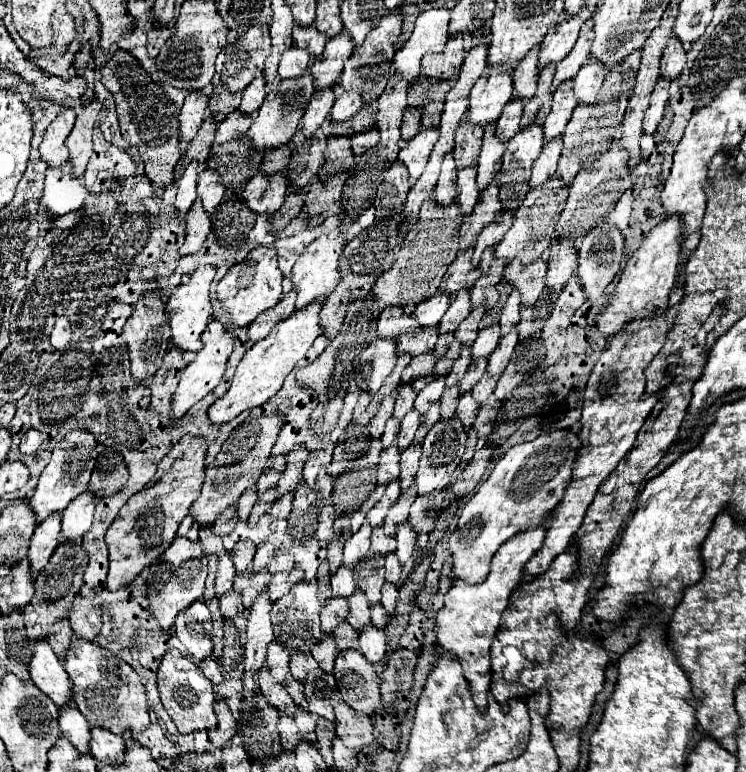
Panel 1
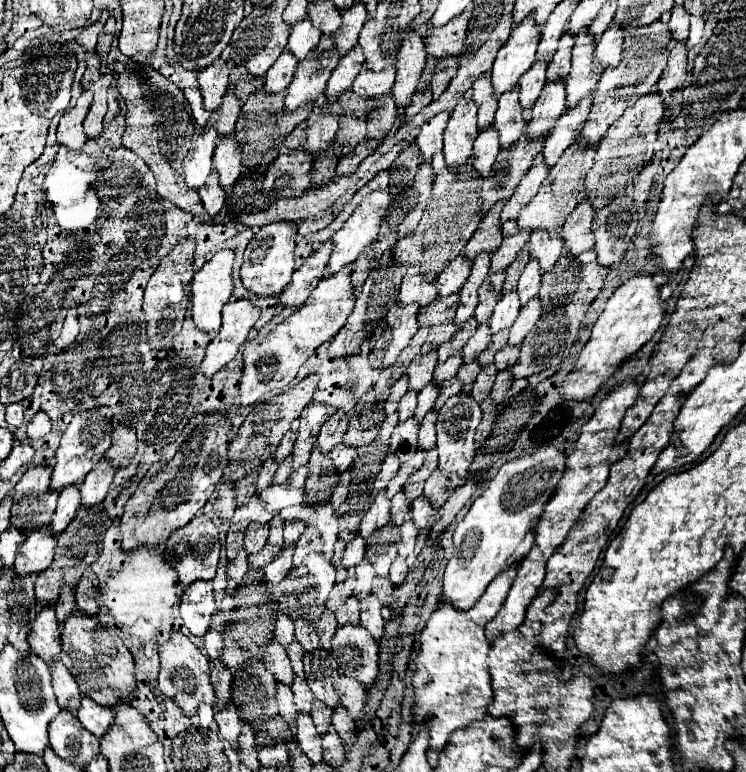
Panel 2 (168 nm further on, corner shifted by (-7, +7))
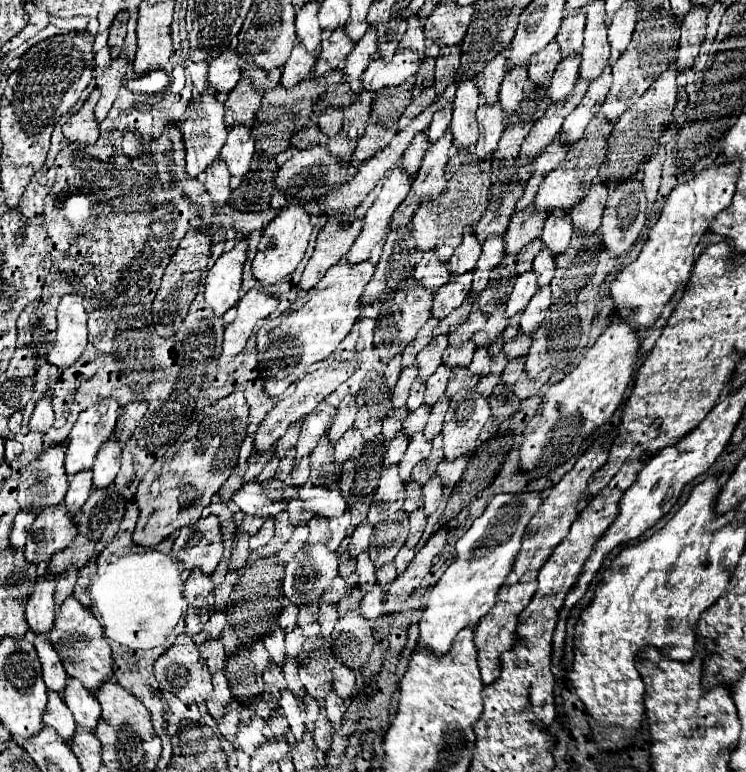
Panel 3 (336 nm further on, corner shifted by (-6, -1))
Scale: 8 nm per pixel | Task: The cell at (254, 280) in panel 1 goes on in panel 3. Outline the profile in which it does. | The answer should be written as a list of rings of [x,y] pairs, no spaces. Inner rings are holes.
[[[287,204],[281,210],[281,214],[271,224],[267,224],[267,228],[263,230],[263,236],[259,240],[259,246],[257,246],[259,252],[255,254],[255,258],[251,262],[251,272],[261,286],[279,284],[297,268],[297,264],[301,262],[301,258],[307,250],[311,228],[313,226],[311,226],[309,214],[303,212],[303,208],[297,204]]]

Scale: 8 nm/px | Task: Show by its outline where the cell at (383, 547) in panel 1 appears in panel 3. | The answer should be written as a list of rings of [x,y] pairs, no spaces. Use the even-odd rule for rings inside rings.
[[[409,480],[405,484],[405,504],[403,504],[403,512],[405,514],[411,514],[415,510],[419,510],[419,506],[423,504],[423,494],[421,494],[421,486],[413,480]]]

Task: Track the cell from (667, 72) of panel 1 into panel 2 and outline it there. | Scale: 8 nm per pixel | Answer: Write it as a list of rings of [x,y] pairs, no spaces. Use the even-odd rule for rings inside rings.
[[[676,4],[672,8],[672,18],[670,18],[670,32],[674,40],[686,40],[688,38],[688,24],[690,24],[690,14],[684,12],[682,4]]]

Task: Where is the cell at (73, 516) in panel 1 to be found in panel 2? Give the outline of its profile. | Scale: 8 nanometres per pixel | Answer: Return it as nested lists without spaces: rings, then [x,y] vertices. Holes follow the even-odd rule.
[[[100,460],[100,464],[96,464],[96,468],[92,468],[92,472],[88,472],[86,480],[80,484],[80,492],[82,492],[82,506],[84,508],[92,508],[104,502],[108,488],[112,484],[114,478],[114,464],[110,460]]]

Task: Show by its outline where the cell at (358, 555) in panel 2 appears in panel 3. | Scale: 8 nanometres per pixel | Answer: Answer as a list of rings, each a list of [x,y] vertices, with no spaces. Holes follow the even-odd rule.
[[[365,520],[365,522],[353,532],[353,536],[351,536],[351,546],[349,546],[351,558],[357,558],[359,552],[367,550],[369,538],[371,538],[371,524],[367,524],[367,520]]]

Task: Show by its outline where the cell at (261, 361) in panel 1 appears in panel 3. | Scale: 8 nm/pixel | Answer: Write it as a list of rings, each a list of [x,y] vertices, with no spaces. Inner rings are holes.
[[[345,260],[327,270],[323,280],[307,292],[307,296],[291,308],[287,316],[269,320],[257,332],[257,360],[261,364],[261,380],[269,396],[281,396],[295,380],[307,374],[307,368],[325,360],[339,342],[349,334],[359,318],[359,298],[371,280],[375,266],[359,262],[349,266]]]

